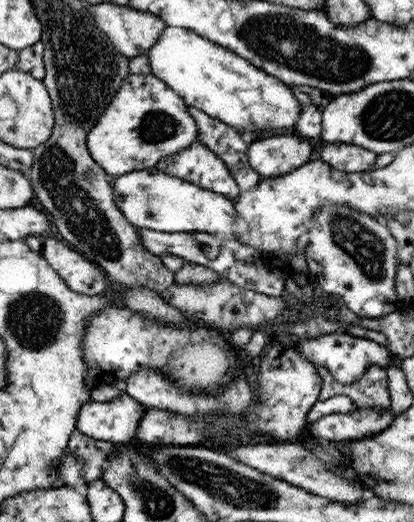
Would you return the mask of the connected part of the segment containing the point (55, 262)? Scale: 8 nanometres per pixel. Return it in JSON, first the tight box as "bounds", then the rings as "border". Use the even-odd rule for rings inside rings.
{"bounds":[22,235,109,296],"border":[[[43,235],[37,238],[25,236],[22,240],[31,251],[39,253],[47,261],[73,292],[93,296],[103,291],[109,283],[101,268],[57,237],[53,240]]]}

